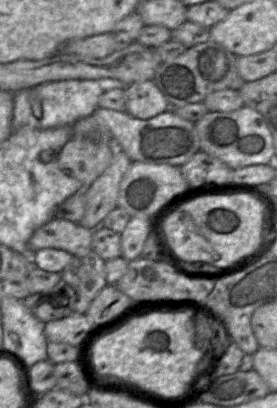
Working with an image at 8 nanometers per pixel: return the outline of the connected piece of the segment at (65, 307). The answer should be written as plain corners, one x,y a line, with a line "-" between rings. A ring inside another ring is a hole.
93,250
83,256
72,256
71,262
61,272
61,280
51,289
31,294
22,301
32,314
44,323
70,315
84,315
95,296
106,286
105,261

